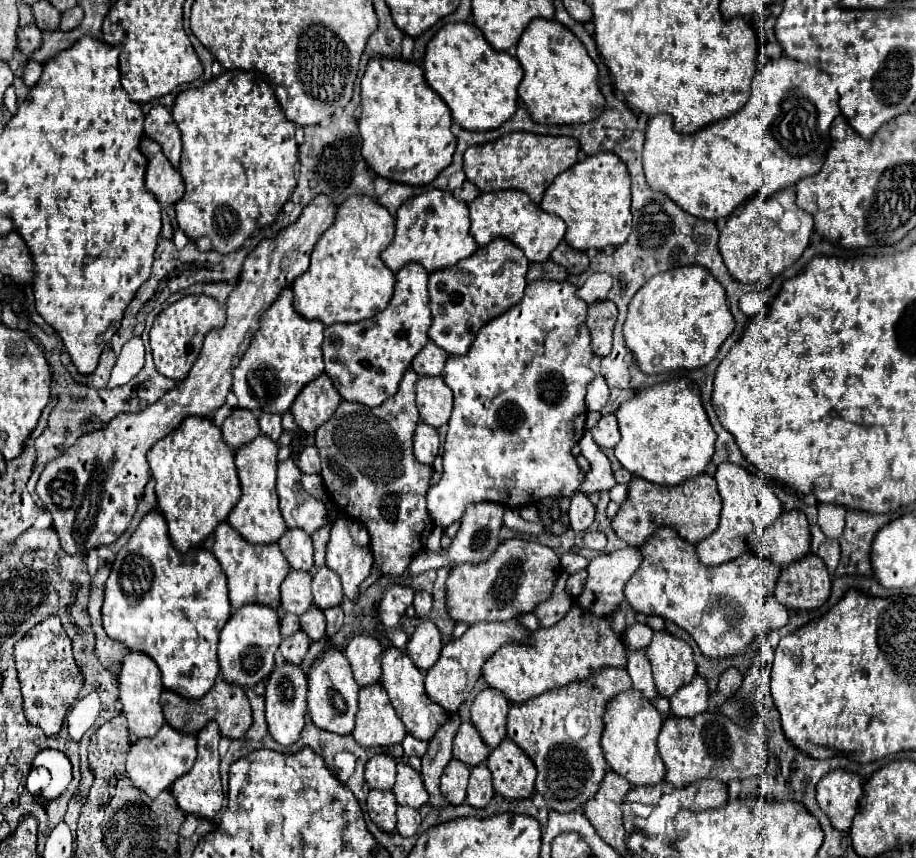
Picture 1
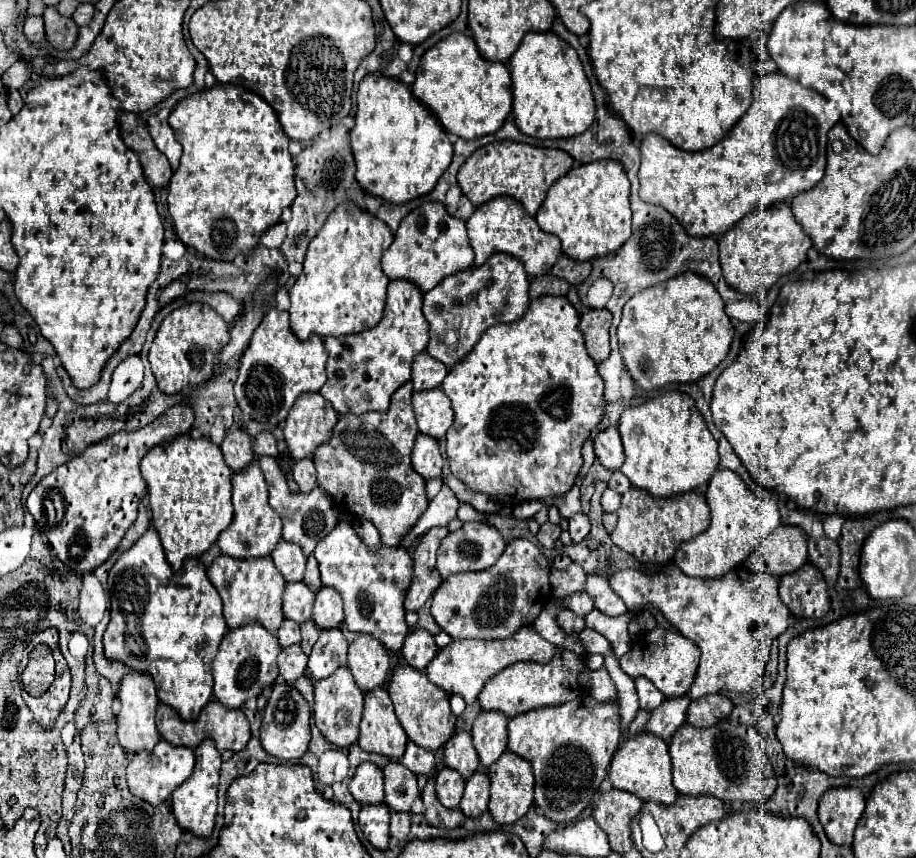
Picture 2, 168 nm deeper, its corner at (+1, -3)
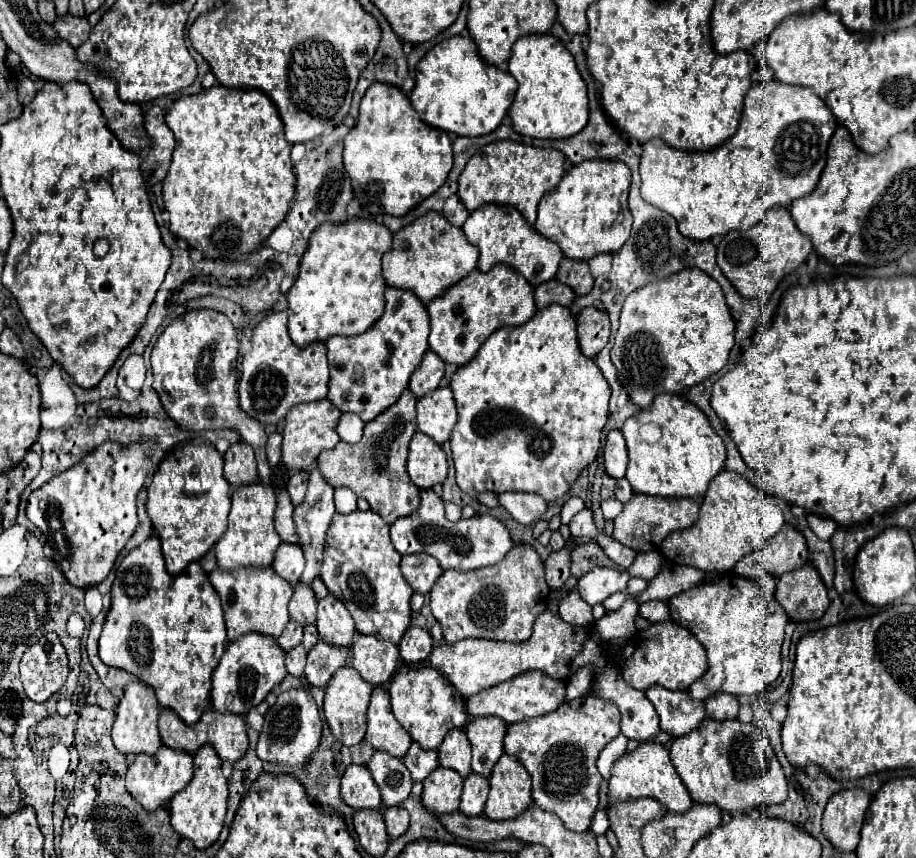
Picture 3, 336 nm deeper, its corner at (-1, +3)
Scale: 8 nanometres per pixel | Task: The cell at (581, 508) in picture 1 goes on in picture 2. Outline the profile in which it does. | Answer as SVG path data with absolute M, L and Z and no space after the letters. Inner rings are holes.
M578 512L578 514L572 516L568 522L570 522L568 532L570 532L570 536L572 536L572 542L582 542L582 540L588 536L588 532L590 532L588 516L586 516L584 512Z

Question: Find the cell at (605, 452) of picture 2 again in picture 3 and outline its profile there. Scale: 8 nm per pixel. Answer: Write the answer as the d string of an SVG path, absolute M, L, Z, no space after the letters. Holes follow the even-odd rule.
M610 430L606 434L604 444L604 464L606 472L614 478L622 478L628 464L628 452L626 452L626 440L620 430Z

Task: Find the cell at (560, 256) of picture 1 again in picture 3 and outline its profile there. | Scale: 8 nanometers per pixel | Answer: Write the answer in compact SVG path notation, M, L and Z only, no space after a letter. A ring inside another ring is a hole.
M564 258L560 262L560 268L558 268L558 274L556 278L570 286L576 296L582 296L582 294L588 294L594 286L594 278L590 274L590 268L588 268L588 262L584 260L572 260L572 258Z

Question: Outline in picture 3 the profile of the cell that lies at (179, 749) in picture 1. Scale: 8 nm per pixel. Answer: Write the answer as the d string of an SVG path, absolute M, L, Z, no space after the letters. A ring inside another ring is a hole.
M160 746L154 756L136 754L134 762L128 766L126 788L134 796L134 800L144 806L144 810L152 812L170 802L170 798L180 792L192 780L192 756L184 750L172 750L168 746Z

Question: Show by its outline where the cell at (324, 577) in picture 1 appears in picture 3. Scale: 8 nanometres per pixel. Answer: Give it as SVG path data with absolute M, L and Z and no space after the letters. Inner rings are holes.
M332 594L318 600L316 628L320 638L336 646L350 646L354 642L354 620L346 610L344 602Z

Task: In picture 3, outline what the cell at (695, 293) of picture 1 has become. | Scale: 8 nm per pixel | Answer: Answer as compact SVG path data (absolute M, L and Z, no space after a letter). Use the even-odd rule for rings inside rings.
M686 268L672 278L646 284L626 298L620 312L620 328L612 348L612 362L618 368L618 382L630 388L628 396L634 404L646 408L652 404L654 396L662 392L680 392L680 386L696 386L722 370L734 346L734 332L736 324L726 306L722 288L706 272L700 272L700 268Z

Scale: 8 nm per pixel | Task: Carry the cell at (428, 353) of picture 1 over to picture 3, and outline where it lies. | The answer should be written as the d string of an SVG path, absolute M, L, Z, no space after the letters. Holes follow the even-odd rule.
M428 350L420 362L420 366L410 376L410 390L422 398L428 392L436 390L440 380L444 378L444 360L436 356L432 350Z

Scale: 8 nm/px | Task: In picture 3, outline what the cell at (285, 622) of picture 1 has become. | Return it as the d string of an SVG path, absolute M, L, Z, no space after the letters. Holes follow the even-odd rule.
M290 620L288 626L284 628L284 632L278 638L278 644L282 650L290 650L294 646L298 646L302 642L302 626L296 624L296 620Z

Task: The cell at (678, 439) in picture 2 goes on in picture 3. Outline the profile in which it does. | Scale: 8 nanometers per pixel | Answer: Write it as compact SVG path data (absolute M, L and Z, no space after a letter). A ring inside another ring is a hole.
M658 394L648 408L624 422L622 434L630 456L626 480L634 492L666 498L704 496L710 480L724 468L726 448L722 438L714 432L704 412L684 396Z

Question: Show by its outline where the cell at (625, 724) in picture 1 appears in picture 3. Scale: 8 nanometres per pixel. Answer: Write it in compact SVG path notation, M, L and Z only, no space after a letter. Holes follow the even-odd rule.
M640 742L636 750L618 758L612 766L612 776L610 776L608 784L610 784L610 792L608 792L610 804L616 800L650 796L650 798L658 800L660 804L664 804L670 812L686 812L692 806L692 798L670 762L668 748L658 742Z

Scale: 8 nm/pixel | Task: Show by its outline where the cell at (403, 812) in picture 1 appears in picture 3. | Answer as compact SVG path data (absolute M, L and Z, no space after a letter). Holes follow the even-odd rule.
M392 806L392 808L384 808L384 820L386 820L388 836L398 838L408 830L410 816L402 806Z

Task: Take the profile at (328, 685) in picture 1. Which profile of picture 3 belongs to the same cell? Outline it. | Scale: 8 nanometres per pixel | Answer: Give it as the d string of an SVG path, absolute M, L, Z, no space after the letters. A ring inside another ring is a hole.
M342 666L330 680L330 684L326 684L326 692L324 692L324 718L330 726L332 736L342 742L344 746L354 746L358 742L362 742L364 734L366 734L366 708L370 702L370 694L372 694L372 686L368 682L362 680L362 676L352 668L352 666Z

